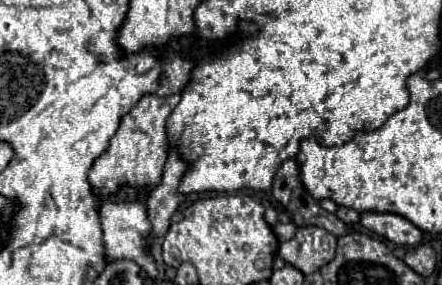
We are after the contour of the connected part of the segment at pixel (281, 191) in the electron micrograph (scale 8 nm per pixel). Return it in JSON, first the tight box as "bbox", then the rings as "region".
{"bbox":[272,160,352,236],"region":[[[286,160],[274,176],[272,186],[274,198],[292,212],[292,222],[296,226],[322,226],[334,236],[344,236],[352,230],[352,226],[344,224],[336,214],[330,214],[320,208],[318,200],[314,200],[302,186],[296,160]]]}

